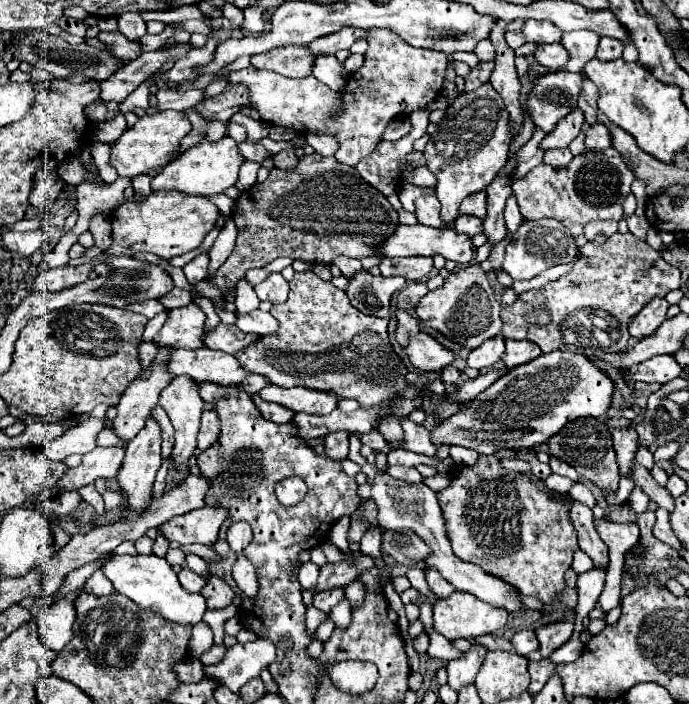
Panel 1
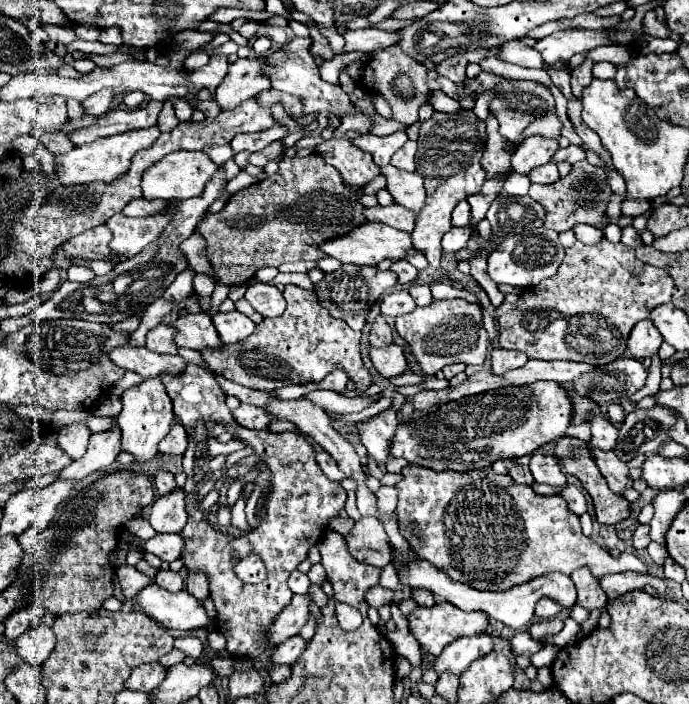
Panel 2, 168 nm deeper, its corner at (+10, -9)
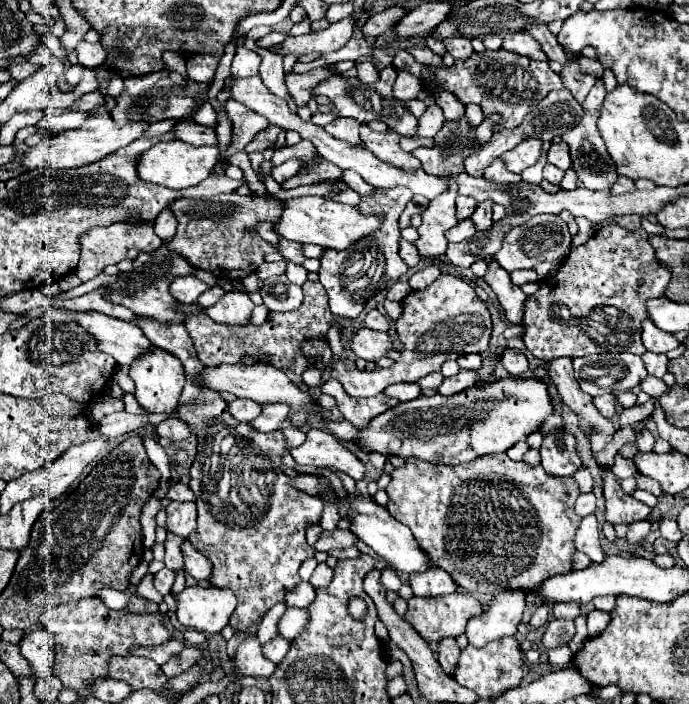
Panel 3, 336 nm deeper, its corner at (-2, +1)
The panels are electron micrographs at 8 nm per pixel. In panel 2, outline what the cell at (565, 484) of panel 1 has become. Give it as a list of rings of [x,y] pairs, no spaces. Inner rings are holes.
[[[566,486],[566,488],[560,492],[560,496],[570,504],[570,508],[572,508],[574,514],[580,516],[580,514],[586,512],[586,498],[584,498],[584,494],[582,494],[580,488],[576,488],[576,486]]]

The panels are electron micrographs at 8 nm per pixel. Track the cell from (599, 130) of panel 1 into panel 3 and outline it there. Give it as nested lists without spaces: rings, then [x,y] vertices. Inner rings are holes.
[[[558,142],[558,144],[552,144],[550,150],[548,150],[548,162],[558,166],[560,170],[568,170],[572,166],[572,160],[570,160],[570,148],[568,144],[564,142]]]

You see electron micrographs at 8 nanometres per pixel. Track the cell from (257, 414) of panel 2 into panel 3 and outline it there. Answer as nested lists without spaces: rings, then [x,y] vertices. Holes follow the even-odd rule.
[[[236,398],[236,400],[232,400],[228,404],[228,412],[236,420],[240,420],[240,422],[250,422],[250,420],[254,420],[262,412],[262,408],[256,402],[252,402],[252,400],[240,400],[240,398]]]

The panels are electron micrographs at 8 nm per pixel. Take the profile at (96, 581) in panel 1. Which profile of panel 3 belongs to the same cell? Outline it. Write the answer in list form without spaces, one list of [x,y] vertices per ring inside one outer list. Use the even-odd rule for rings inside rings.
[[[128,586],[126,592],[118,592],[118,590],[106,590],[106,592],[98,592],[96,596],[112,610],[124,610],[128,606],[130,596],[136,594],[136,586]]]

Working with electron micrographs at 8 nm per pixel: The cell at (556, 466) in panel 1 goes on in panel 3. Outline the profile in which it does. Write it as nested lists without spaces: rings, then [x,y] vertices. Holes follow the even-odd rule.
[[[566,428],[544,434],[540,454],[542,468],[552,476],[572,476],[582,466],[576,450],[576,436]]]

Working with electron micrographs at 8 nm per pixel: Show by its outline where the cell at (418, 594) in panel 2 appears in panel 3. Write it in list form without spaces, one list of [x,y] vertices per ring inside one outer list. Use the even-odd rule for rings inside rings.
[[[428,568],[426,572],[416,572],[410,576],[410,586],[414,596],[444,596],[456,592],[456,582],[440,568]]]

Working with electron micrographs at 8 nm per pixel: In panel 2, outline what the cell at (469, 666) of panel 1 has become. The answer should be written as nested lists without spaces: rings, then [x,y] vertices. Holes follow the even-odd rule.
[[[490,634],[474,636],[474,638],[458,638],[456,642],[448,644],[444,652],[436,658],[434,670],[436,674],[456,674],[460,676],[476,658],[492,652],[492,638]]]

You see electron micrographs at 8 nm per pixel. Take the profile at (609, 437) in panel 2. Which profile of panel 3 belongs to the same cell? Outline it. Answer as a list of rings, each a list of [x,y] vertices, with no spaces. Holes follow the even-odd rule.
[[[604,394],[594,398],[594,406],[604,418],[616,418],[616,394]]]

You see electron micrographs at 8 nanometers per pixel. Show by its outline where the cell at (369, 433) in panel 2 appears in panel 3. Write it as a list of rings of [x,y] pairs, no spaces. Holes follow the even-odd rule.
[[[328,380],[326,384],[322,384],[322,394],[332,396],[342,416],[356,428],[366,428],[374,416],[386,412],[388,408],[394,408],[398,402],[396,398],[390,398],[386,394],[378,394],[372,398],[352,398],[336,380]]]

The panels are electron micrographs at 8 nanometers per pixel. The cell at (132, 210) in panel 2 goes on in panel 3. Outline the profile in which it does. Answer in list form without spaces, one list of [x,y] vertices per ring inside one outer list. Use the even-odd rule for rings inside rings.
[[[162,210],[160,214],[158,214],[158,218],[154,220],[154,232],[162,238],[162,242],[168,242],[168,240],[172,240],[174,238],[174,234],[176,234],[176,218],[172,216],[172,212],[170,210]]]

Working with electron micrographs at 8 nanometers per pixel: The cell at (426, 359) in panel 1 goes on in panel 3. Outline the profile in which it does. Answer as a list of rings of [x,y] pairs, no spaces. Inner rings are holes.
[[[358,328],[350,338],[350,350],[364,360],[376,360],[382,358],[388,350],[392,350],[392,342],[386,332]]]

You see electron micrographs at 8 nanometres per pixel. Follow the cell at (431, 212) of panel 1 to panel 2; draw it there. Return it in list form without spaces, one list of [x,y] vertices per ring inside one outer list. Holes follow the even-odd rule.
[[[384,166],[380,168],[380,172],[386,176],[388,180],[388,190],[394,196],[396,204],[412,210],[414,214],[418,214],[424,208],[424,182],[422,176],[416,172],[406,172],[406,170],[398,170],[394,166]]]

